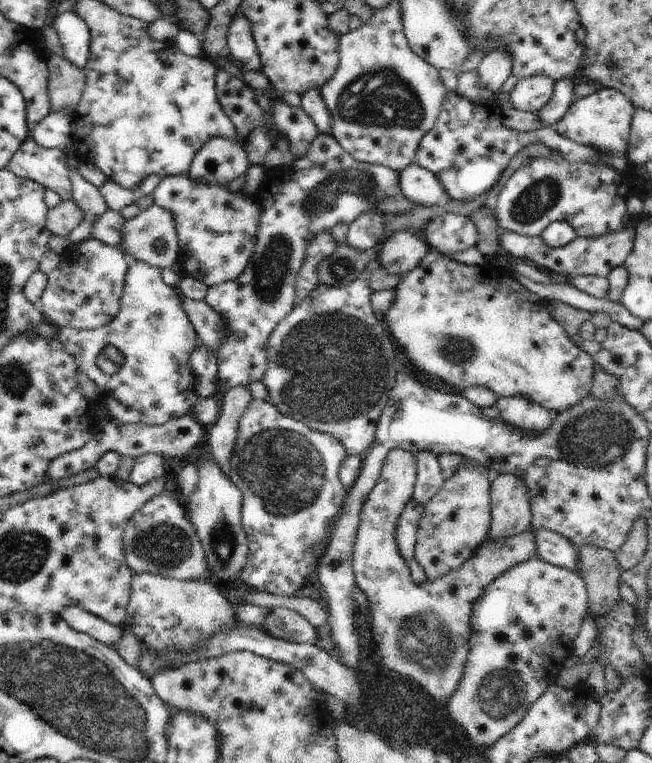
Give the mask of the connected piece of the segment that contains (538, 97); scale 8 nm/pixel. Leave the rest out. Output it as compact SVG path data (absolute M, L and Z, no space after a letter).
M546 75L531 76L518 80L510 94L510 102L515 109L537 113L553 97L556 81Z

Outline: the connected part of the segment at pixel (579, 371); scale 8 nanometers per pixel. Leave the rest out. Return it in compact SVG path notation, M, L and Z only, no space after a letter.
M434 249L422 258L422 262L412 272L403 276L395 291L395 302L390 310L386 312L383 322L388 324L389 332L394 336L395 344L398 342L398 346L406 352L410 362L416 364L416 368L420 370L420 373L426 372L426 375L457 388L459 392L464 392L466 388L471 386L484 386L484 388L498 394L499 397L522 396L522 398L526 398L526 400L535 402L538 406L550 410L554 416L562 414L562 412L566 412L566 410L570 410L570 408L574 408L578 404L582 404L586 400L586 396L591 396L592 385L594 384L594 368L596 368L593 357L584 352L577 344L574 344L564 328L553 318L550 318L550 314L546 310L546 301L540 298L538 294L530 292L523 284L520 284L509 271L487 263L483 265L467 265Z

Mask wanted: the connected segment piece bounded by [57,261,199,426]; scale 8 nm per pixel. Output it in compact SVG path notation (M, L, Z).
M130 261L126 276L125 285L123 288L122 298L120 298L120 310L116 314L116 318L112 319L112 322L106 322L104 326L94 328L94 330L82 329L78 330L75 328L64 327L59 329L57 334L58 340L62 342L62 346L66 349L66 352L74 358L76 364L78 364L79 370L86 374L92 382L96 382L98 386L98 394L100 397L108 397L108 402L106 405L106 410L108 411L108 416L110 419L115 419L116 421L126 423L142 423L147 425L163 425L165 422L178 420L182 418L184 414L190 412L191 408L196 404L198 400L198 394L194 387L194 377L192 368L190 368L190 354L196 350L199 345L199 338L194 326L186 314L186 310L182 308L181 295L176 286L167 285L162 280L161 268L156 268L153 266L148 266L145 262Z

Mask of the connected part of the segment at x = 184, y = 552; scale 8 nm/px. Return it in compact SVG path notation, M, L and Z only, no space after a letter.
M166 489L160 492L156 498L152 498L150 502L142 504L130 517L124 528L122 542L126 566L132 570L133 574L150 573L178 580L196 580L200 579L202 574L209 570L206 553L202 548L202 543L196 534L194 525L187 517L183 500L178 500L172 492Z

